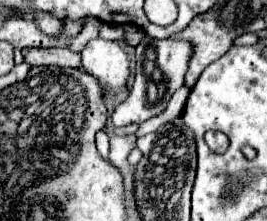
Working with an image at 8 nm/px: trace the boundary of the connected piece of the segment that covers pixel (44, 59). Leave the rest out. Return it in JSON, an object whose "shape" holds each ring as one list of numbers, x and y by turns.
{"shape":[[30,49,24,61,28,61,30,65,58,65,58,67,74,67,74,69,82,67,80,55,70,49]]}

